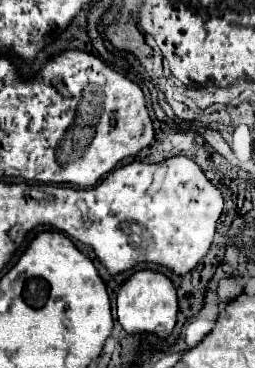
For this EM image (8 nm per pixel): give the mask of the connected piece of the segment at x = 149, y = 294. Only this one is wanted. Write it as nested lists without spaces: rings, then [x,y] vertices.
[[[144,269],[134,273],[118,291],[118,321],[130,335],[146,335],[152,333],[160,339],[166,339],[174,325],[178,313],[178,297],[172,281],[156,271]]]

